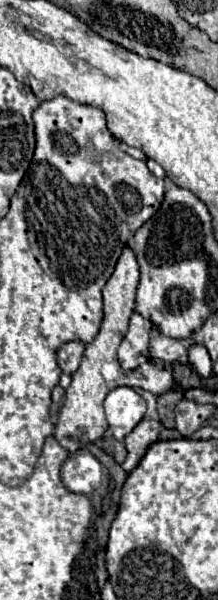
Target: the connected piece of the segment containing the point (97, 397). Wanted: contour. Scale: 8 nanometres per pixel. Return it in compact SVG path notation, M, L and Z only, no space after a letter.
M125 247L123 255L117 261L117 267L111 275L111 279L103 287L105 317L103 317L103 323L101 323L101 331L85 347L85 355L83 355L83 361L79 365L79 371L75 371L71 375L73 381L71 381L69 389L65 391L65 403L59 411L59 421L54 426L55 439L69 453L75 453L75 451L87 447L89 443L99 441L105 435L105 431L109 429L109 423L103 415L103 399L107 397L107 393L111 389L121 387L121 385L129 385L129 387L143 385L143 389L147 389L155 395L161 395L161 393L167 393L173 387L173 368L165 361L150 359L136 370L124 371L117 360L117 347L119 347L123 335L127 333L129 319L131 319L131 313L133 313L133 307L135 307L137 283L139 283L137 259L135 253L129 247Z

